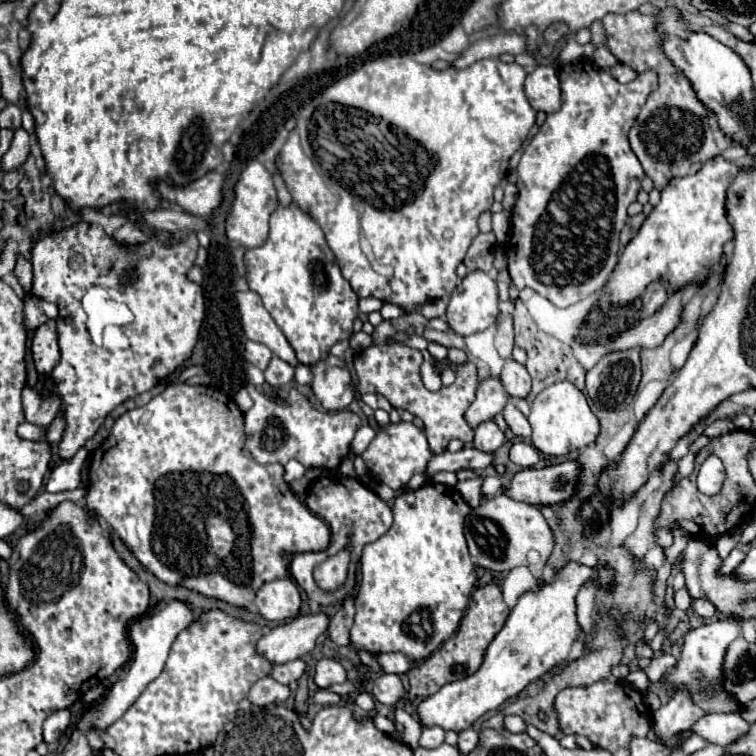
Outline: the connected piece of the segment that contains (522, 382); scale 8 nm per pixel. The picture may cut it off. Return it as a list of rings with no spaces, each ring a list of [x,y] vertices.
[[[505,359],[503,371],[501,371],[501,383],[509,395],[521,397],[521,399],[525,399],[531,389],[531,377],[525,365],[517,363],[515,359]]]

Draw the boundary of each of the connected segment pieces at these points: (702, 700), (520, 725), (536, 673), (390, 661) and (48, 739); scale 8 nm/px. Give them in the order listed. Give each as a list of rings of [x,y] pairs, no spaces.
[[[725,617],[725,619],[717,619],[713,623],[701,625],[697,629],[691,629],[685,635],[681,659],[677,661],[673,673],[669,677],[665,677],[665,681],[669,685],[673,685],[673,689],[687,687],[691,691],[693,701],[701,709],[705,709],[707,713],[733,713],[733,711],[739,711],[739,703],[731,695],[727,695],[725,689],[723,689],[725,649],[739,635],[741,635],[741,617]]]
[[[511,715],[511,717],[504,719],[504,727],[507,731],[511,731],[511,733],[523,733],[525,732],[527,723],[525,723],[521,717]]]
[[[567,563],[561,571],[557,571],[555,581],[545,583],[539,593],[523,593],[509,619],[505,621],[503,629],[487,647],[481,667],[471,677],[443,685],[435,695],[423,699],[417,705],[417,717],[421,727],[439,725],[457,733],[469,729],[479,717],[499,709],[509,699],[517,697],[531,681],[537,681],[541,675],[563,665],[569,657],[571,645],[581,631],[575,613],[575,595],[587,579],[609,585],[611,569],[601,567],[593,571],[577,563]]]
[[[381,653],[381,655],[375,655],[375,659],[379,661],[381,669],[385,673],[395,673],[395,675],[403,675],[411,669],[411,663],[405,655],[401,653]]]
[[[55,711],[43,723],[43,739],[45,743],[53,743],[69,725],[69,711]]]

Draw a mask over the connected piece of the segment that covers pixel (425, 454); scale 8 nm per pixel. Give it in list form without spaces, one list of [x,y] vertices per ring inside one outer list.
[[[389,423],[387,427],[377,427],[377,435],[371,441],[369,449],[363,453],[365,465],[369,467],[369,471],[381,481],[387,483],[391,489],[401,489],[407,485],[407,481],[415,475],[415,473],[423,473],[427,467],[427,461],[431,459],[431,451],[425,439],[425,433],[421,429],[417,429],[413,423]]]

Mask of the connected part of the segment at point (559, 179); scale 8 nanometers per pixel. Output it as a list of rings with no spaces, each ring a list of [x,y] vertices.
[[[583,61],[583,63],[561,63],[559,65],[559,81],[561,81],[561,109],[555,111],[555,113],[549,113],[545,123],[539,127],[539,133],[529,141],[529,145],[525,147],[523,151],[523,157],[517,165],[517,187],[519,187],[519,197],[517,197],[517,203],[511,211],[511,239],[507,243],[507,259],[509,259],[509,275],[511,275],[511,281],[517,289],[525,289],[525,287],[531,287],[533,291],[537,291],[539,295],[547,297],[553,305],[557,307],[569,307],[597,291],[601,291],[609,279],[609,275],[613,273],[615,265],[617,265],[617,253],[621,249],[619,245],[619,233],[627,221],[627,207],[631,203],[637,201],[637,193],[639,193],[639,185],[641,185],[641,179],[643,179],[643,167],[639,165],[639,159],[635,157],[635,153],[631,151],[629,147],[629,141],[627,141],[627,133],[633,125],[633,121],[637,119],[645,99],[649,97],[651,91],[657,89],[657,73],[655,71],[645,71],[645,73],[639,73],[639,77],[631,83],[619,83],[615,81],[615,77],[611,77],[611,73],[607,69],[599,69],[595,67],[591,61]]]

